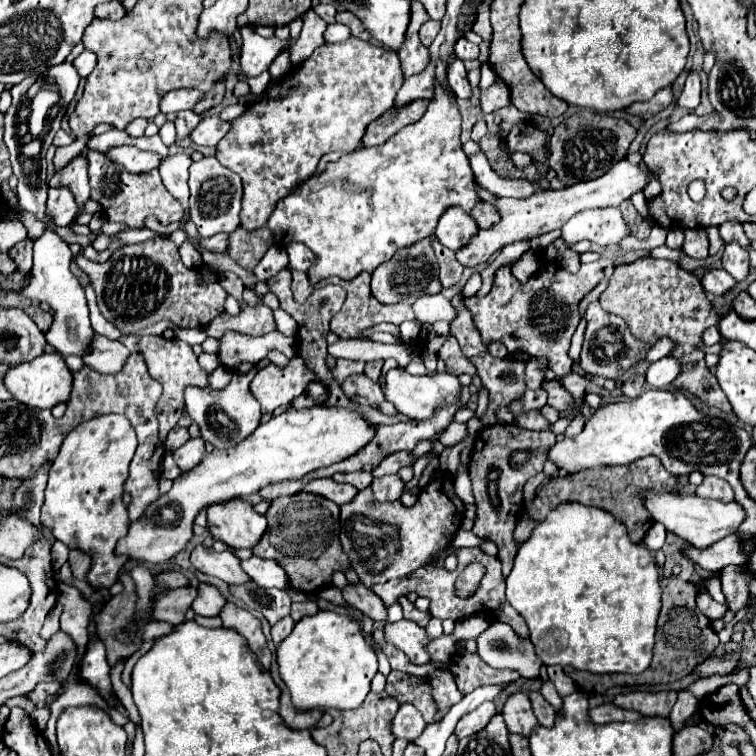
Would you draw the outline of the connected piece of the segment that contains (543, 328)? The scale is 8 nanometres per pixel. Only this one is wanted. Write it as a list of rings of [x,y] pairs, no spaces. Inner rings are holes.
[[[548,262],[526,284],[520,284],[508,268],[500,268],[488,296],[468,298],[464,304],[470,310],[484,344],[498,340],[506,344],[508,352],[524,350],[532,356],[548,356],[550,370],[564,376],[572,370],[568,348],[578,326],[578,302],[600,282],[600,278],[604,278],[604,272],[599,262],[581,264],[578,274],[570,274],[554,262]]]

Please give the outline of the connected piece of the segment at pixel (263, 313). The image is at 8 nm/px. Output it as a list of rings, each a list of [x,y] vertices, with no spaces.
[[[258,300],[254,306],[244,304],[244,308],[240,310],[238,316],[222,314],[222,316],[214,318],[204,330],[206,330],[208,336],[218,338],[218,340],[228,330],[248,334],[248,336],[262,336],[262,334],[268,334],[268,332],[276,330],[276,322],[274,322],[272,310],[268,306],[264,306],[262,300]]]

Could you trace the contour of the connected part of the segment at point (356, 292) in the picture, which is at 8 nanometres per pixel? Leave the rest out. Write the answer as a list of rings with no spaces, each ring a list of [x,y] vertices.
[[[360,274],[356,278],[356,282],[346,282],[346,280],[340,280],[338,278],[338,286],[342,286],[346,290],[347,298],[339,311],[330,322],[330,330],[335,333],[340,339],[352,339],[360,338],[360,334],[366,330],[366,328],[372,328],[376,324],[382,324],[382,322],[390,322],[394,326],[400,326],[404,320],[416,320],[414,316],[414,310],[410,304],[392,304],[392,306],[386,306],[386,304],[380,304],[372,294],[370,294],[370,274]]]

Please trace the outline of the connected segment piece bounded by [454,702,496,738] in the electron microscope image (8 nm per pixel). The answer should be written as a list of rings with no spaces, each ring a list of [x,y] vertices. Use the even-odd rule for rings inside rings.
[[[484,702],[480,704],[476,710],[472,710],[470,714],[464,714],[456,726],[456,736],[458,738],[468,738],[476,732],[480,732],[482,728],[486,728],[486,724],[490,722],[490,718],[496,714],[496,704],[494,702]]]

